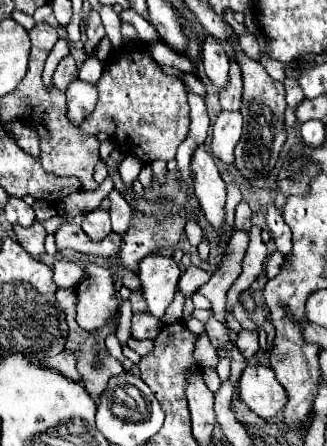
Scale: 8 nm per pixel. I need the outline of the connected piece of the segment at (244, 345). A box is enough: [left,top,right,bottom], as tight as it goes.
[238,330,260,360]

